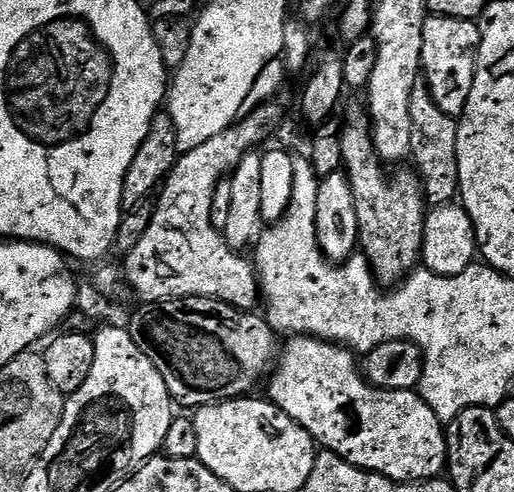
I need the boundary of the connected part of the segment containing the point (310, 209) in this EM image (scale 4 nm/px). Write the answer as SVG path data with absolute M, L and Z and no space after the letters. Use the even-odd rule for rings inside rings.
M306 167L299 168L292 189L292 202L286 214L276 225L267 226L263 230L253 248L252 263L256 268L264 307L266 303L266 322L275 333L290 331L286 333L293 333L298 337L325 339L327 343L339 344L355 353L371 351L380 344L393 340L407 341L410 338L410 335L406 335L406 331L410 331L410 327L406 327L406 319L410 319L410 299L402 295L402 291L406 291L406 285L401 281L398 286L387 290L390 292L385 296L382 295L383 288L374 278L374 272L370 270L370 264L362 253L356 253L341 265L331 263L318 247L318 226L314 224L317 196L318 183L314 171Z

